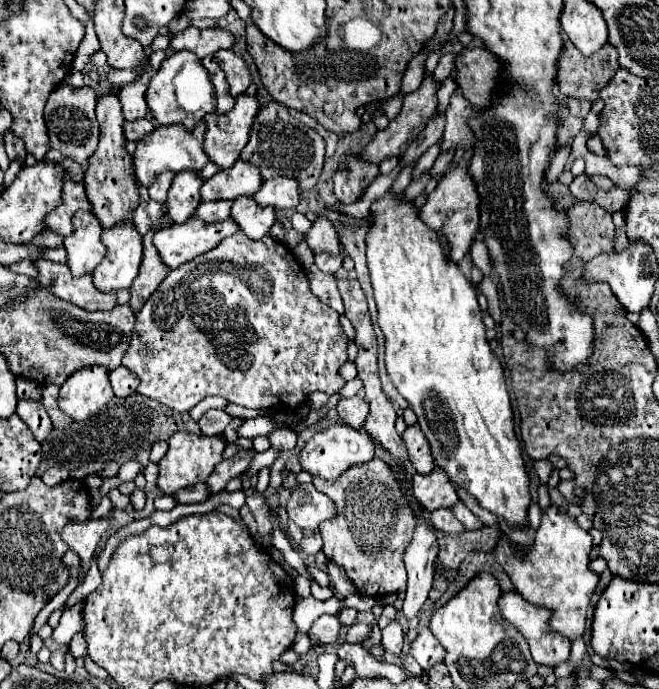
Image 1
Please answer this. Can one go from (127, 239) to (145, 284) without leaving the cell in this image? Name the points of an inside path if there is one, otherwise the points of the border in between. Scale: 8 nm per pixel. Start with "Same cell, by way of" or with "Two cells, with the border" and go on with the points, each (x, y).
Two cells, with the border (129, 289), (132, 287), (132, 282), (136, 279), (136, 276), (138, 275), (140, 269), (140, 264), (142, 263), (141, 255), (143, 255), (143, 235)

